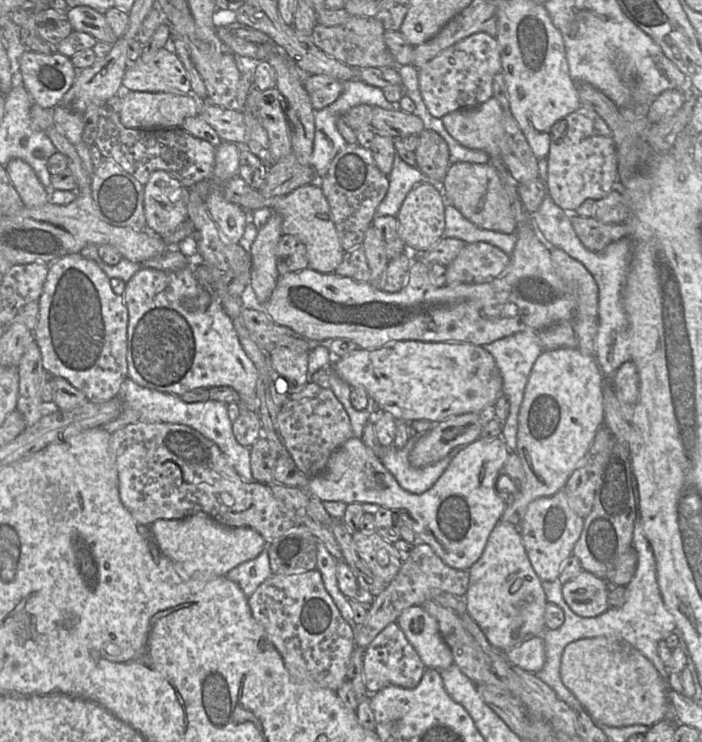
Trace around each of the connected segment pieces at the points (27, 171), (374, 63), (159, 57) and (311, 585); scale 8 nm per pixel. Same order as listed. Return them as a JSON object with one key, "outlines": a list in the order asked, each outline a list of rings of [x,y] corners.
{"outlines":[[[[14,158],[5,167],[24,206],[36,207],[50,201],[50,190],[41,183],[28,163]]],[[[350,16],[338,26],[328,27],[316,23],[311,39],[324,53],[352,68],[391,67],[394,58],[385,45],[385,31],[383,24],[375,17]]],[[[169,46],[129,64],[122,90],[191,93],[188,73]]],[[[319,570],[272,575],[248,598],[248,604],[296,682],[336,691],[346,680],[350,657],[356,647],[354,631],[327,592]]]]}

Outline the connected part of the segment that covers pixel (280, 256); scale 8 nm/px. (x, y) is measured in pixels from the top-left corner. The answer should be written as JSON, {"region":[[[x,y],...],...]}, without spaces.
{"region":[[[283,234],[276,247],[276,266],[279,275],[309,267],[305,245],[295,236]]]}

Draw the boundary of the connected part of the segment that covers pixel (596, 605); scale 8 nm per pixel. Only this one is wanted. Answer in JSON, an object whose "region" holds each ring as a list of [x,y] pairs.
{"region":[[[586,571],[562,585],[564,600],[581,617],[596,617],[608,610],[608,590],[606,580]]]}

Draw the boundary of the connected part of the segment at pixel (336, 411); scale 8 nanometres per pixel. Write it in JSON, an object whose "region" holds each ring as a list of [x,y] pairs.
{"region":[[[322,388],[315,397],[286,402],[279,409],[276,424],[287,452],[309,478],[321,473],[332,452],[352,437],[351,422],[345,408],[326,388]]]}

